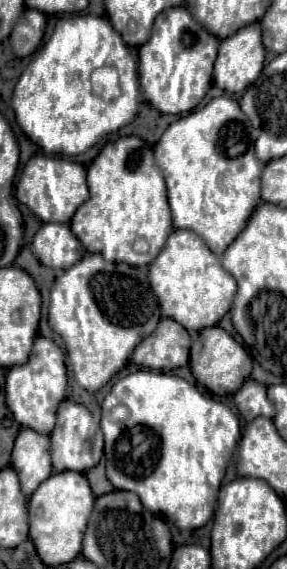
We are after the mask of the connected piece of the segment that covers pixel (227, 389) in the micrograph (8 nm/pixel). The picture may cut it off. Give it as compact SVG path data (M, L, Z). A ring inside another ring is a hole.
M212 326L204 328L200 332L198 342L194 342L190 354L190 368L194 378L200 384L204 384L210 392L214 392L216 396L230 396L236 394L236 390L240 390L244 380L250 376L252 358L248 356L244 346L240 346L226 330L222 330L220 326Z

